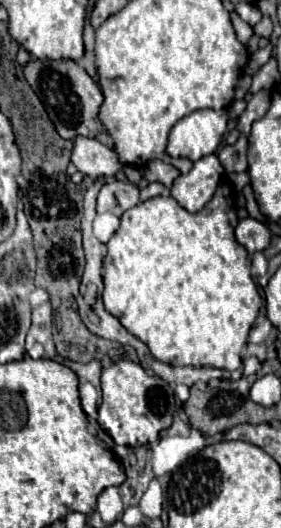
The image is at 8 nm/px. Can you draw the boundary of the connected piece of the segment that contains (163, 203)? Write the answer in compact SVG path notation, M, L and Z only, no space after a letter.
M226 180L226 182L220 182L220 188L216 190L214 198L206 204L204 210L196 212L196 214L190 214L186 212L172 196L156 196L156 198L150 198L146 202L140 202L138 206L126 210L122 214L122 224L120 228L114 232L114 236L108 240L108 254L104 258L104 292L102 292L102 300L104 300L104 308L114 314L122 326L134 334L136 338L140 338L148 348L150 348L150 354L160 360L160 362L166 362L170 366L212 366L212 368L224 368L224 370L236 370L240 366L240 358L242 358L242 350L246 346L246 338L248 338L248 332L258 316L258 310L262 306L262 298L258 294L258 288L250 276L250 258L246 248L236 244L236 238L234 238L234 228L236 228L236 222L238 222L238 216L234 212L234 194L232 194L232 184Z

